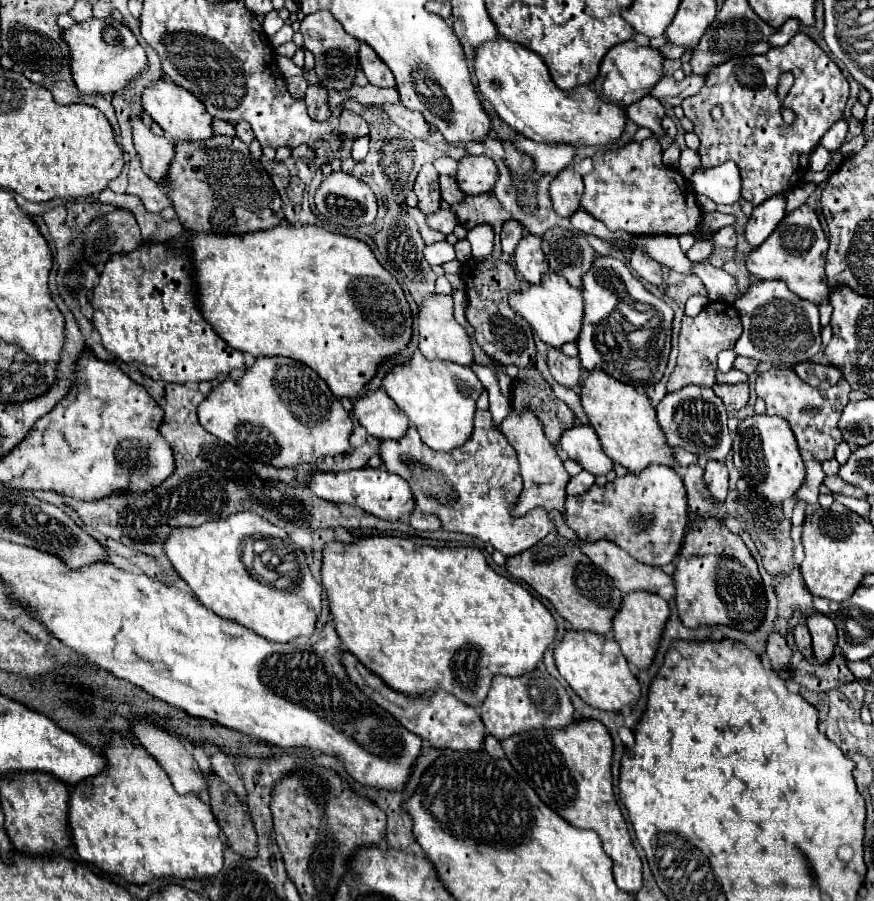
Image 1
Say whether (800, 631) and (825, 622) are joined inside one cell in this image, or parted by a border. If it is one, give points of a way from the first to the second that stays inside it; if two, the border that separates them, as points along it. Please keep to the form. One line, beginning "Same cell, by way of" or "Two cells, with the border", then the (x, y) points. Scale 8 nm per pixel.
Two cells, with the border (804, 623), (804, 625), (809, 629), (812, 638), (812, 651), (814, 652), (814, 661)

